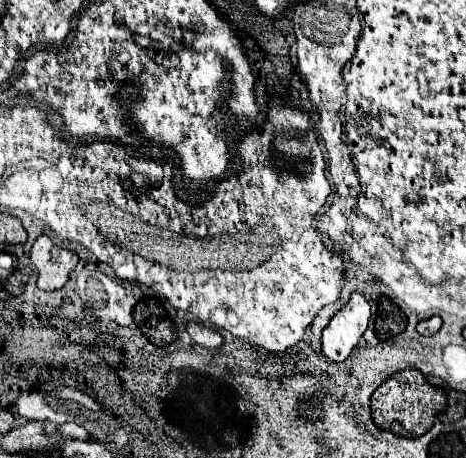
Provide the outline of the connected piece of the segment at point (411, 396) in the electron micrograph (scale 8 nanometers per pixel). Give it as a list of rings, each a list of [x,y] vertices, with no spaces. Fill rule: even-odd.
[[[406,369],[394,373],[386,383],[382,383],[372,393],[372,419],[378,427],[404,437],[424,435],[436,421],[436,415],[446,405],[446,393],[442,387],[430,385],[424,375],[416,369]]]

